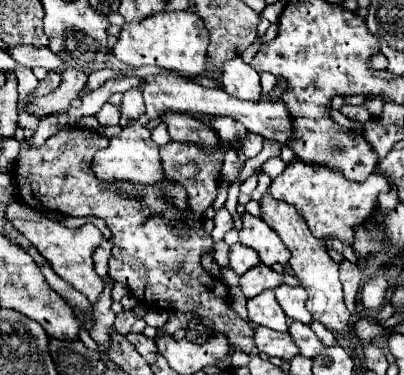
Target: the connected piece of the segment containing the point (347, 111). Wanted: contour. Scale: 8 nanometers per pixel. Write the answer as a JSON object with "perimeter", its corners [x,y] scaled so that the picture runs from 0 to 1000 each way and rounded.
{"perimeter":[[[851,280],[842,296],[847,296],[847,307],[866,312],[866,317],[881,317],[891,328],[906,328],[916,317],[916,301],[901,280]]]}

